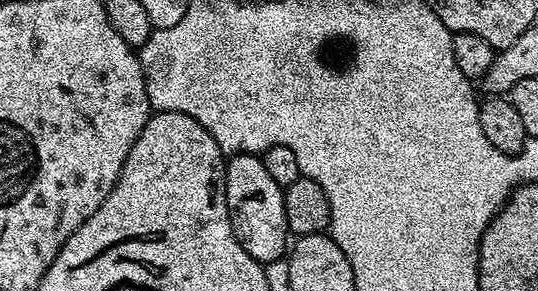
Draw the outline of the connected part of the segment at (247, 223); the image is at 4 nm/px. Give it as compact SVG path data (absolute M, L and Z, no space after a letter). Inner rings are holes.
M241 152L233 155L224 165L224 193L226 194L226 206L230 214L230 222L242 250L250 254L258 263L271 266L275 260L283 261L290 248L290 233L286 222L286 206L284 205L284 189L270 178L263 159L251 152Z

